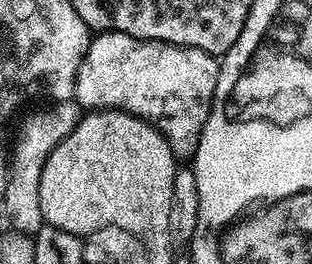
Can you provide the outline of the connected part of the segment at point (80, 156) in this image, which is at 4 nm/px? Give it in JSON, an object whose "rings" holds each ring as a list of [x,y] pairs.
{"rings":[[[122,109],[89,111],[47,158],[42,169],[42,179],[39,181],[39,207],[43,211],[46,225],[54,225],[78,235],[89,235],[89,227],[85,225],[85,213],[87,207],[91,207],[93,187],[113,187],[113,177],[121,175],[127,177],[129,187],[133,187],[135,181],[139,181],[139,185],[159,185],[157,203],[165,203],[167,195],[171,195],[171,187],[175,187],[178,168],[178,158],[173,156],[168,139],[142,117],[137,117],[134,113],[124,113]]]}

